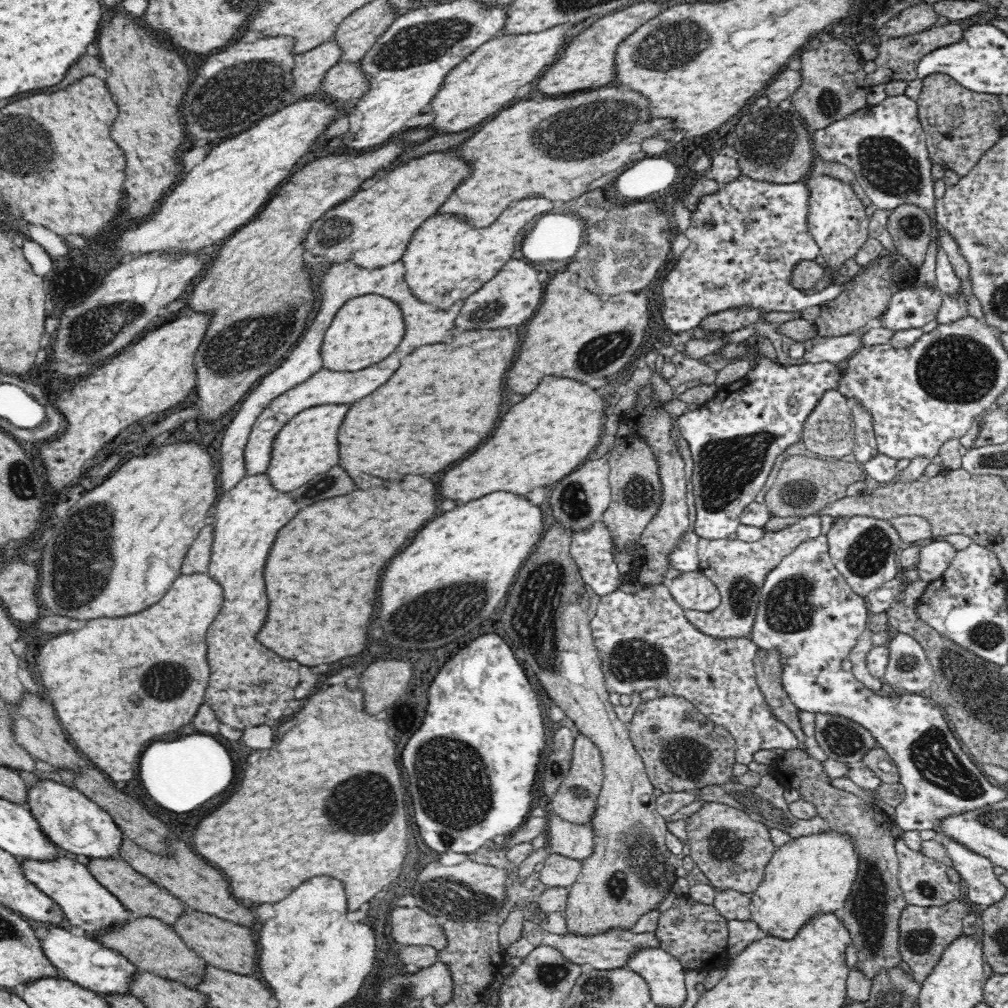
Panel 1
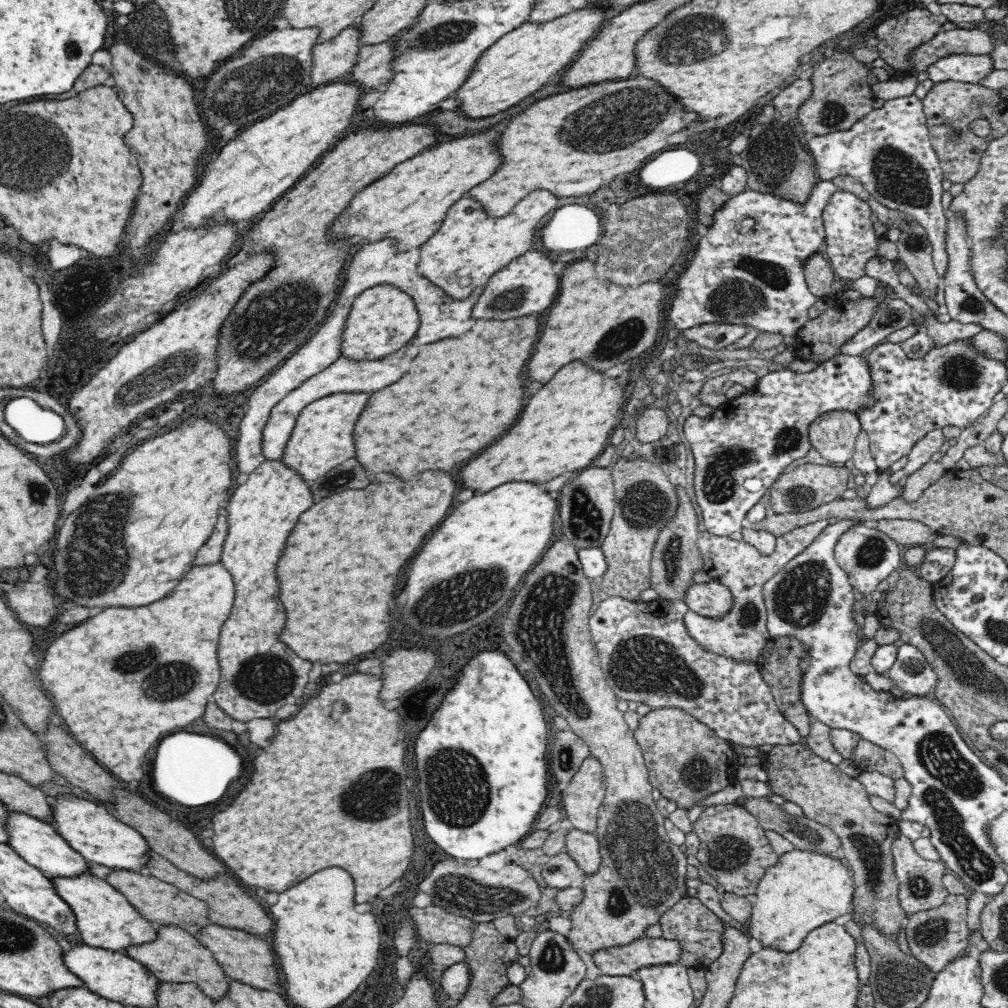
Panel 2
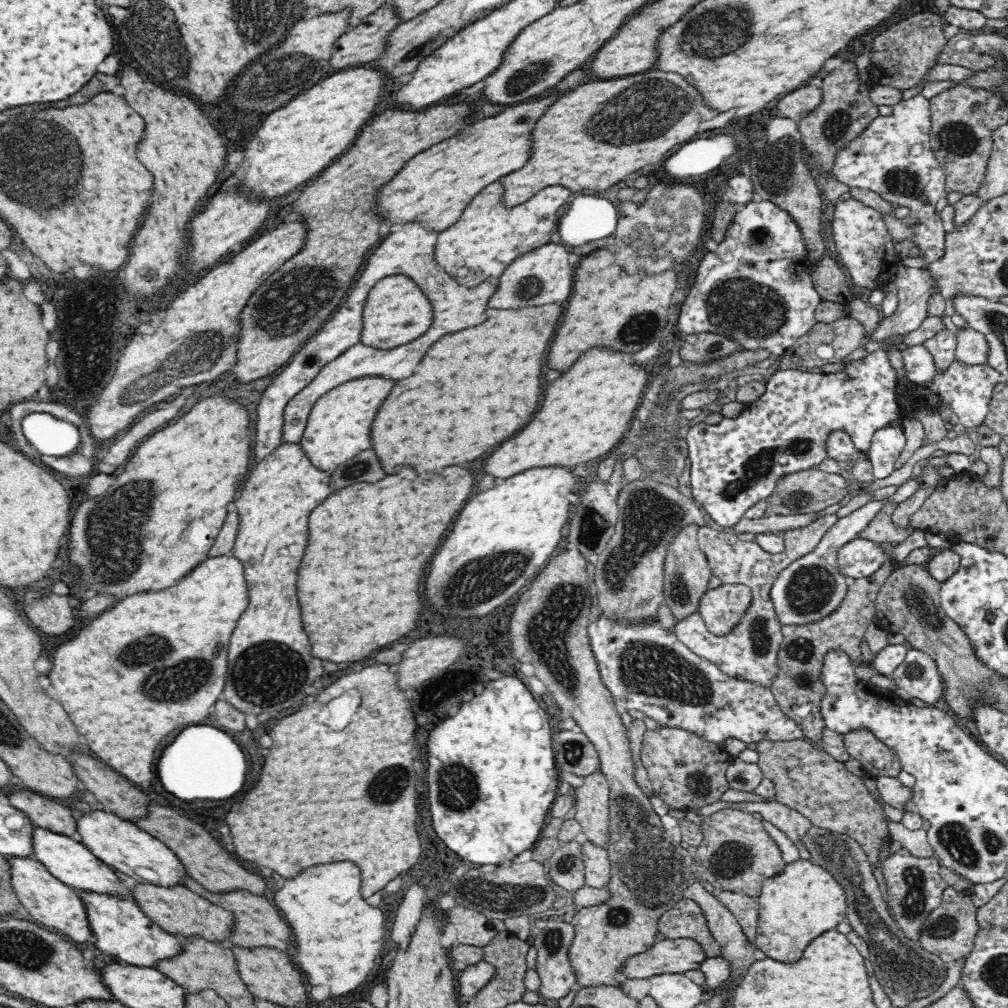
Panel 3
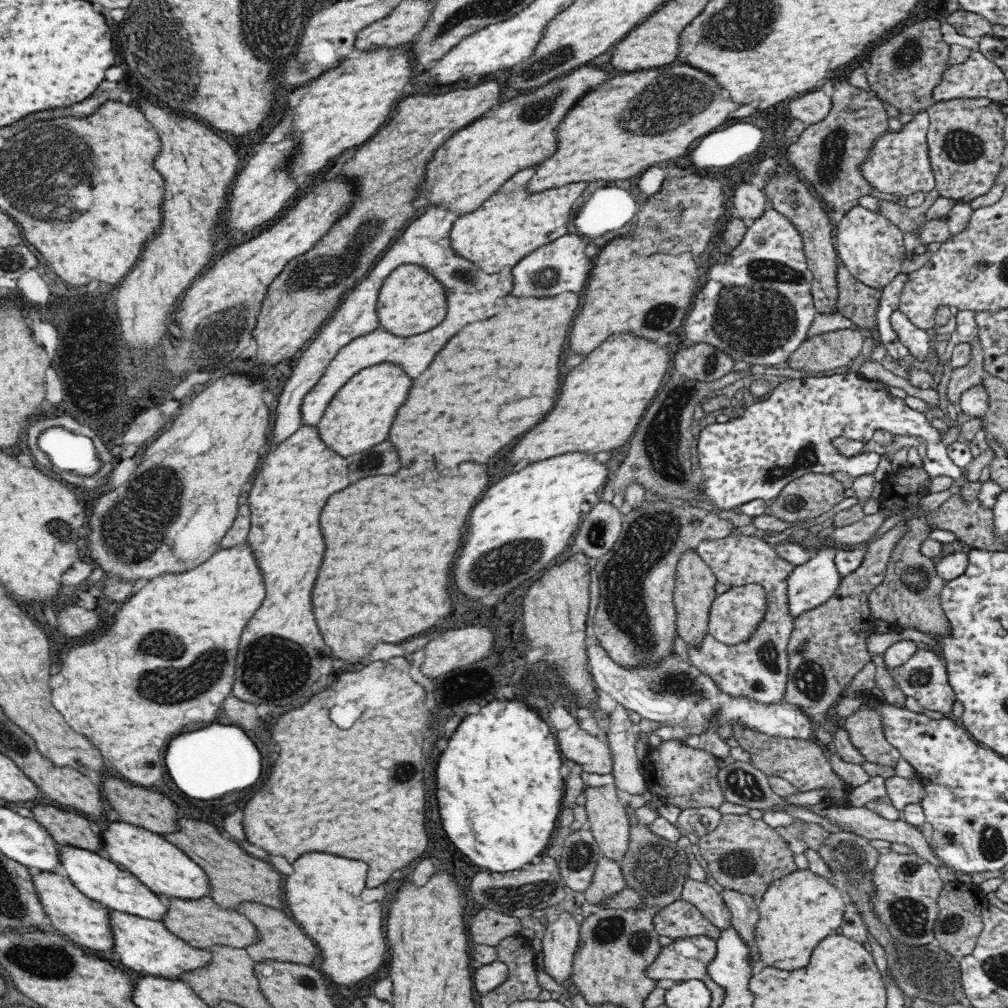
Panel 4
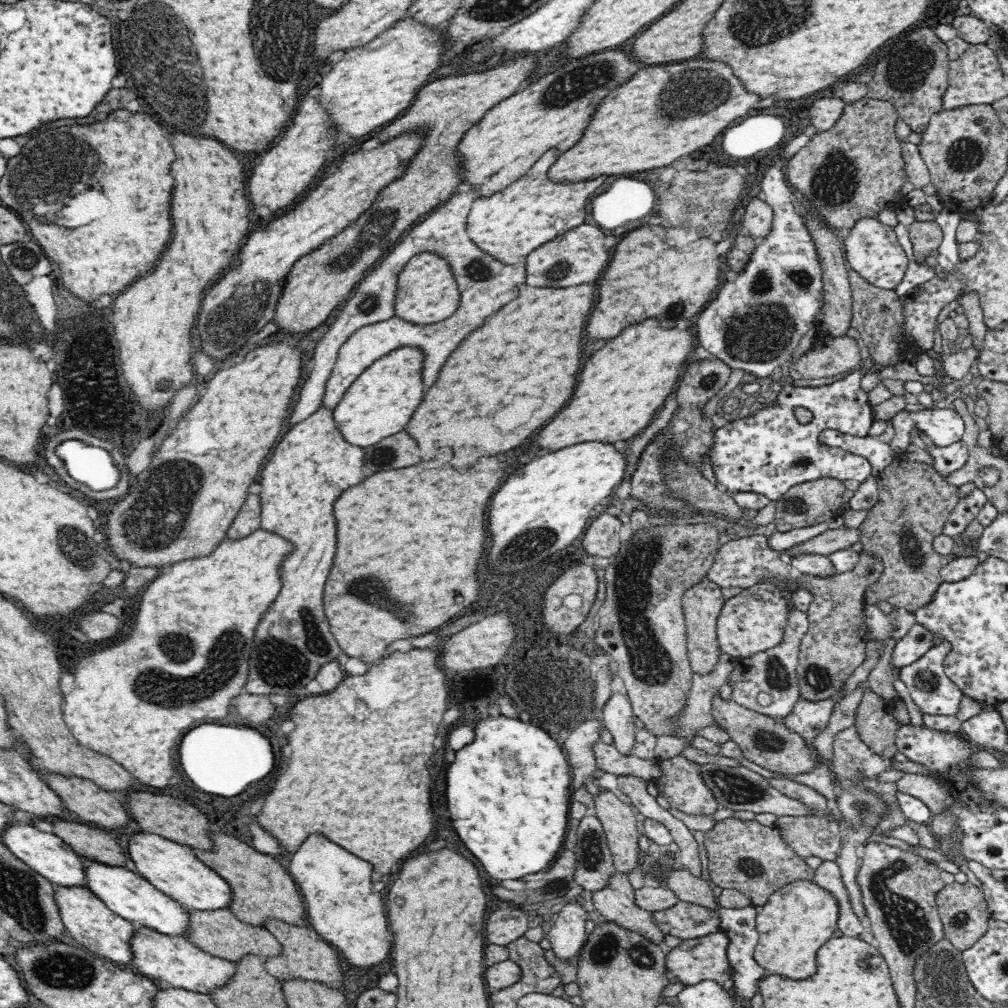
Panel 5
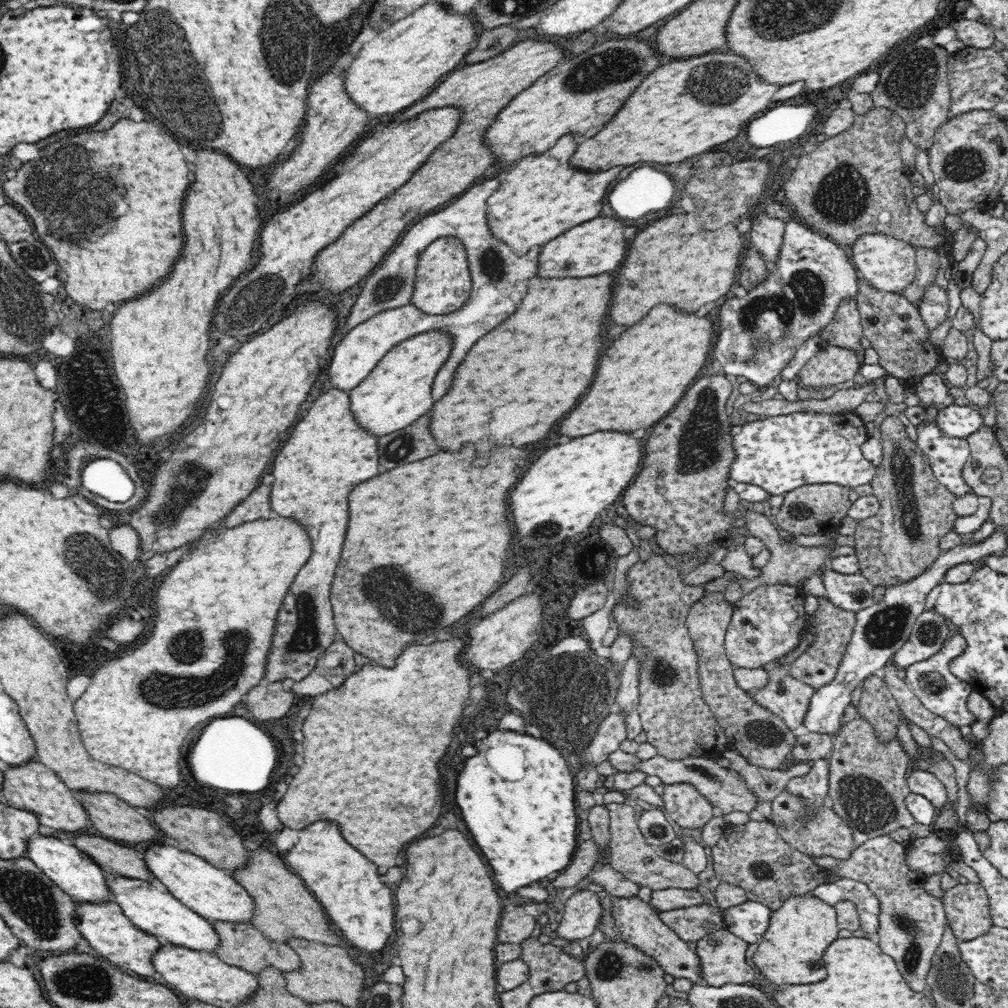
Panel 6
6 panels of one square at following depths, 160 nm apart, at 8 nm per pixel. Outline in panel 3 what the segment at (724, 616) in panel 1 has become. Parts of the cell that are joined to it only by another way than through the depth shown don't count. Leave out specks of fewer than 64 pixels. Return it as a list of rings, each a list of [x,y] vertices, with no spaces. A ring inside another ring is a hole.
[[[825,515],[812,522],[809,526],[792,529],[782,537],[785,543],[783,552],[773,554],[764,551],[758,544],[742,542],[732,531],[718,532],[707,527],[698,530],[699,548],[706,555],[711,574],[722,583],[731,583],[750,588],[750,606],[742,614],[740,622],[723,636],[716,636],[708,630],[701,614],[696,611],[677,620],[675,632],[678,639],[694,654],[713,662],[728,676],[745,678],[750,682],[771,686],[778,674],[776,658],[780,651],[783,635],[778,617],[776,617],[769,592],[778,574],[782,573],[794,560],[809,554],[823,538],[823,535],[836,525],[839,519],[834,515]]]

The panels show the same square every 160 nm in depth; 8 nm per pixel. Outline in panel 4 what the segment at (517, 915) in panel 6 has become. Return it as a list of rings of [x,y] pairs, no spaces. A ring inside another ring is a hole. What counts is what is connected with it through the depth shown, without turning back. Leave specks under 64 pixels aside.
[[[484,908],[468,922],[470,938],[479,945],[496,946],[502,938],[520,933],[520,919]]]

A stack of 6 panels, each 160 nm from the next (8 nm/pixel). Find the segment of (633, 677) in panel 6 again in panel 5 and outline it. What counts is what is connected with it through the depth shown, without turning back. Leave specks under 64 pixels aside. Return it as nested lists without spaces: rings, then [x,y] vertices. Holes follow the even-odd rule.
[[[614,694],[602,708],[601,722],[612,734],[612,746],[616,747],[620,754],[630,756],[633,754],[635,734],[633,706],[628,699],[620,694]]]

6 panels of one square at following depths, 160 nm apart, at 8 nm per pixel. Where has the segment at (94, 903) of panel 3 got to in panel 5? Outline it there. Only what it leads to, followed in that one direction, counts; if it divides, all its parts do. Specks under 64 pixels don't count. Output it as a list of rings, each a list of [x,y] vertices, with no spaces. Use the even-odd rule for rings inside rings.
[[[134,926],[132,938],[130,938],[130,953],[132,953],[132,963],[139,974],[168,981],[173,988],[207,994],[217,987],[224,987],[234,977],[232,961],[200,950],[182,935],[170,936],[146,926]]]

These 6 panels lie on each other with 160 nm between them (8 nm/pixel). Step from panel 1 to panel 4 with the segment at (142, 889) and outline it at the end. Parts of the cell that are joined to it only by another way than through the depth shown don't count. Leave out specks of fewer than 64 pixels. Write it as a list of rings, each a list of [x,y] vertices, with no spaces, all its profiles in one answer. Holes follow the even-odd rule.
[[[209,895],[200,896],[194,900],[187,898],[174,898],[161,896],[166,905],[166,914],[160,918],[164,926],[176,935],[185,940],[194,948],[208,949],[214,944],[230,946],[234,948],[245,948],[258,941],[258,933],[254,924],[236,910],[230,910],[220,906]]]

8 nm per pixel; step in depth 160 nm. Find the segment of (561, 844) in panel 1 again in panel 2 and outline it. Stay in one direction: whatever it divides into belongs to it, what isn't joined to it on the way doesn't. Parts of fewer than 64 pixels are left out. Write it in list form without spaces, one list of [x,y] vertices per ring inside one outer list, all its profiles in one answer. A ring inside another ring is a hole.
[[[576,828],[566,831],[564,850],[579,865],[585,874],[592,874],[600,866],[600,851],[597,836]]]

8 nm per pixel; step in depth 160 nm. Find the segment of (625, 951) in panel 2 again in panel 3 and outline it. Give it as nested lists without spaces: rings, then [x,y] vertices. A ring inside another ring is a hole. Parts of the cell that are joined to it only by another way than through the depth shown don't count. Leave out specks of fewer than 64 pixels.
[[[689,938],[663,939],[652,944],[648,950],[634,954],[620,966],[621,972],[628,979],[650,979],[654,974],[682,974],[686,970],[698,970],[706,959],[698,942]]]

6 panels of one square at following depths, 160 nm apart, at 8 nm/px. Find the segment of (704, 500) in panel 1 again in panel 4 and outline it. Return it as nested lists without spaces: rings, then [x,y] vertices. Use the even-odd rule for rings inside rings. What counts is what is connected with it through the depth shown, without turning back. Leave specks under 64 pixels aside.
[[[851,370],[824,377],[788,378],[775,386],[762,400],[748,405],[742,416],[720,424],[708,424],[706,428],[700,430],[695,447],[698,468],[703,476],[702,488],[705,499],[719,511],[727,512],[739,509],[746,502],[756,499],[771,503],[790,480],[804,474],[847,472],[848,476],[854,477],[866,473],[873,474],[878,468],[880,455],[876,452],[866,452],[853,457],[842,456],[834,447],[833,440],[838,436],[844,436],[844,438],[862,441],[865,444],[871,440],[876,430],[887,430],[898,436],[912,435],[925,438],[927,455],[922,459],[921,466],[931,479],[937,476],[948,476],[957,481],[962,476],[966,477],[966,472],[956,466],[946,452],[948,444],[959,440],[958,421],[956,419],[952,421],[947,434],[942,437],[940,432],[932,427],[930,418],[912,410],[904,399],[890,394],[889,388],[890,386],[880,380],[859,377]]]

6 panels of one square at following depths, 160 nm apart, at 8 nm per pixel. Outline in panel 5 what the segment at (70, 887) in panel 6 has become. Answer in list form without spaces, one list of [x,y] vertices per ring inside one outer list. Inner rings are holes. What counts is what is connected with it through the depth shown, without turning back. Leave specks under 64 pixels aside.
[[[6,824],[1,832],[2,843],[18,860],[26,863],[34,872],[46,877],[51,883],[62,886],[81,886],[84,883],[84,858],[77,855],[58,835],[36,830],[28,824]]]

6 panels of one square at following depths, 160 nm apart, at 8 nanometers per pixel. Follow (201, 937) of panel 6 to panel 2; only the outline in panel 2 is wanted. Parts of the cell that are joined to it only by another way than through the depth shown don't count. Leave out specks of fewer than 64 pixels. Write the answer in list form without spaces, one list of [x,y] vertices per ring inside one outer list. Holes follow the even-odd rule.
[[[8,809],[8,816],[4,818],[4,831],[8,835],[6,844],[12,847],[28,864],[40,869],[42,874],[49,879],[78,876],[82,872],[89,872],[87,860],[80,853],[74,851],[60,834],[56,833],[52,824],[44,823],[41,819],[34,818],[29,814]]]

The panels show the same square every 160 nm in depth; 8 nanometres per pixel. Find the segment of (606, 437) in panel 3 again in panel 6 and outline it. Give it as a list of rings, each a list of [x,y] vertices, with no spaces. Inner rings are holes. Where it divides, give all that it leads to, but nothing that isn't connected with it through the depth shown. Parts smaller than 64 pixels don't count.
[[[664,304],[656,306],[654,310],[650,310],[646,318],[642,318],[642,322],[630,326],[616,342],[612,342],[606,348],[606,352],[600,356],[594,382],[590,384],[584,398],[576,404],[576,408],[560,422],[558,434],[578,438],[578,436],[594,434],[598,430],[630,433],[638,428],[656,424],[676,406],[676,402],[688,390],[690,382],[696,376],[700,376],[700,370],[712,348],[715,333],[716,328],[708,316],[696,318],[694,314],[684,314]]]

